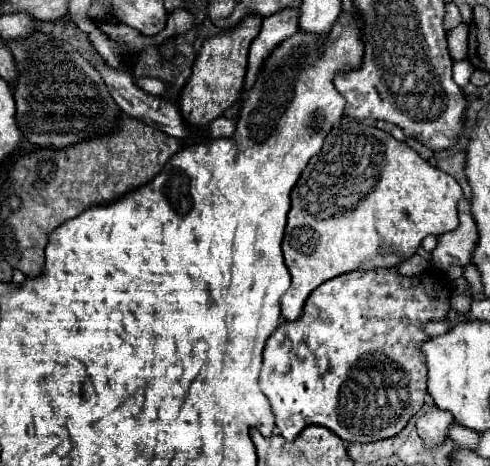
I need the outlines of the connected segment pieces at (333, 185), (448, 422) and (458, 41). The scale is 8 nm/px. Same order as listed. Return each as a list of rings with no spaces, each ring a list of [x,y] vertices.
[[[345,121],[331,129],[321,151],[309,159],[291,191],[291,209],[281,245],[285,265],[291,273],[291,287],[283,295],[281,303],[283,317],[287,321],[299,319],[311,291],[327,279],[357,269],[395,267],[403,259],[415,255],[427,235],[453,231],[459,225],[457,203],[461,195],[461,187],[451,175],[431,167],[411,147],[393,139],[389,133],[363,125],[361,121]]]
[[[437,407],[427,409],[427,415],[417,419],[417,433],[423,439],[427,449],[439,447],[449,437],[449,427],[453,425],[453,415],[449,411],[441,411]]]
[[[459,25],[453,31],[449,31],[447,43],[453,59],[465,59],[467,57],[467,25]]]

